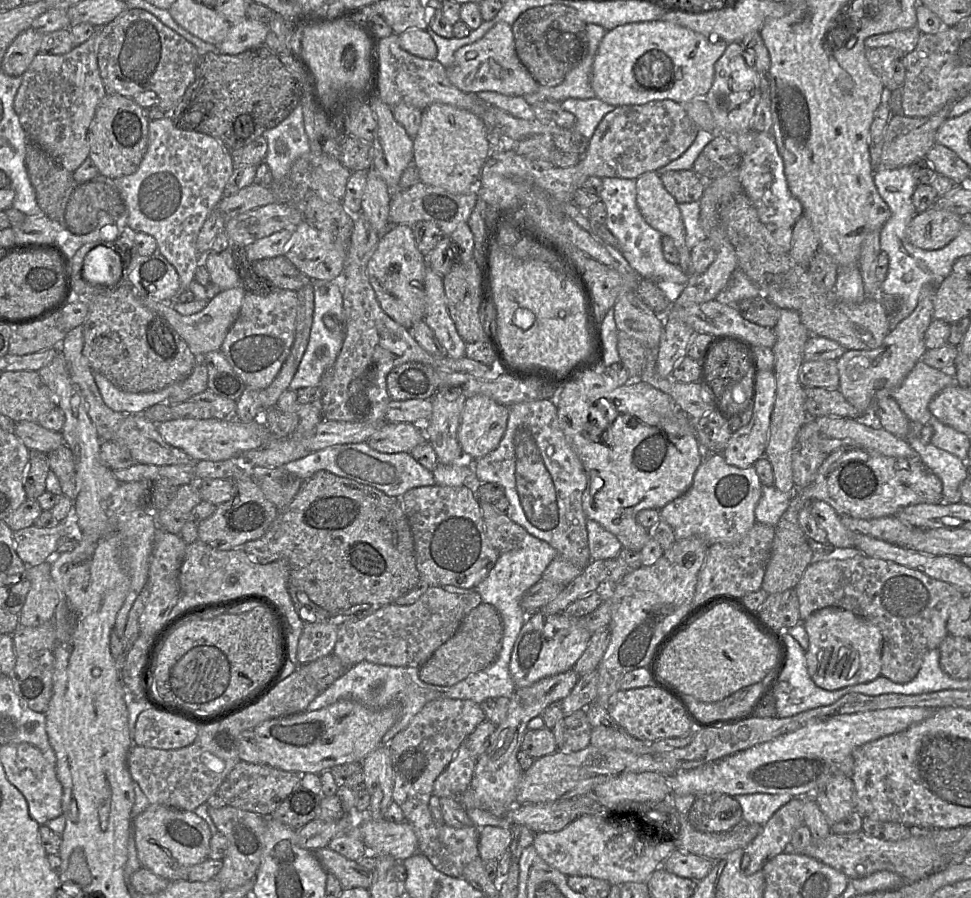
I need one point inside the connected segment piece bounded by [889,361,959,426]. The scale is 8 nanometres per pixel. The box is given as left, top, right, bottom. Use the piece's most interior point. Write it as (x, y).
(913, 396)

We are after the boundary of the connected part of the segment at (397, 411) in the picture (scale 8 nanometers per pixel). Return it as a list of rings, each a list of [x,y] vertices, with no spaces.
[[[391,400],[385,412],[385,422],[424,425],[432,413],[431,400]]]

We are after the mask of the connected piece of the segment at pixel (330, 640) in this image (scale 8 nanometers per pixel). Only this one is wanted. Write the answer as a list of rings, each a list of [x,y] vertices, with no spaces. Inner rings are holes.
[[[330,623],[305,625],[297,647],[299,666],[333,654],[338,626]]]

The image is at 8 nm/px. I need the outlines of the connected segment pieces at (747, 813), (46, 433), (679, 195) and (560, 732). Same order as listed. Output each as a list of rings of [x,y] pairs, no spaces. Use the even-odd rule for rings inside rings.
[[[754,793],[735,797],[743,812],[743,822],[764,826],[771,816],[793,797],[789,794]]]
[[[15,422],[13,433],[29,450],[46,454],[65,444],[60,432],[50,431],[37,422]]]
[[[672,170],[659,173],[665,189],[678,204],[700,201],[707,182],[691,170]]]
[[[578,710],[569,716],[563,716],[551,731],[558,750],[572,753],[590,745],[591,729],[585,710]]]

